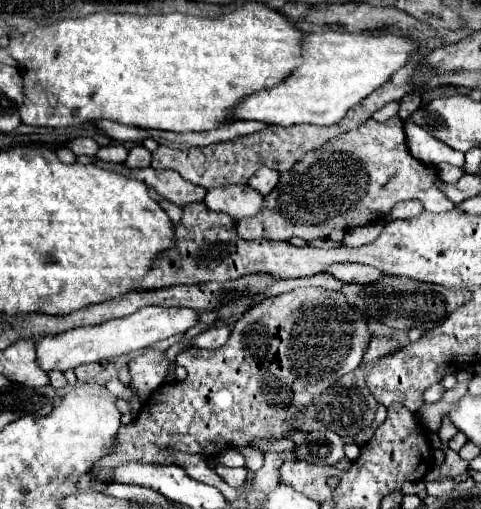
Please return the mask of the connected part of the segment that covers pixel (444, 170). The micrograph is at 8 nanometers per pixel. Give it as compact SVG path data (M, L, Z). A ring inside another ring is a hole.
M446 163L438 165L437 168L440 180L445 183L456 183L461 178L462 174L464 174L460 168Z

